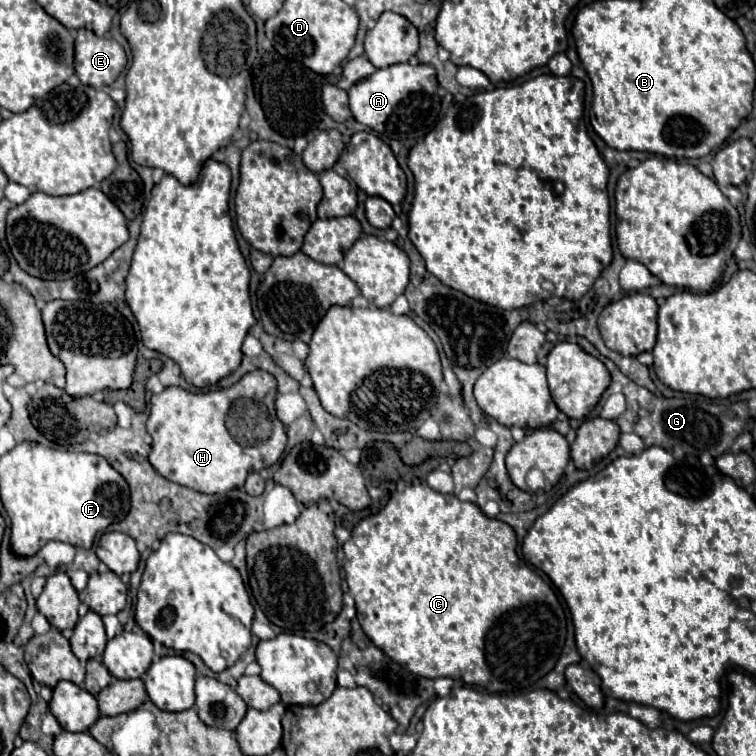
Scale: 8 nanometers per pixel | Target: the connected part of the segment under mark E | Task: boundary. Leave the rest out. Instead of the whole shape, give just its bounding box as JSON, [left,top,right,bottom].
[74,29,126,89]

